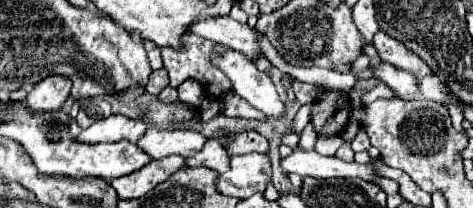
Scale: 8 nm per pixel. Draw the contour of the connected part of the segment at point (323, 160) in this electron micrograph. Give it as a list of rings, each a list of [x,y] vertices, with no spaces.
[[[293,151],[287,159],[281,159],[281,167],[287,173],[297,173],[301,177],[317,177],[317,179],[331,179],[331,177],[359,177],[363,181],[377,179],[375,161],[383,161],[381,157],[371,159],[369,163],[345,163],[339,157],[319,155],[315,151]]]

